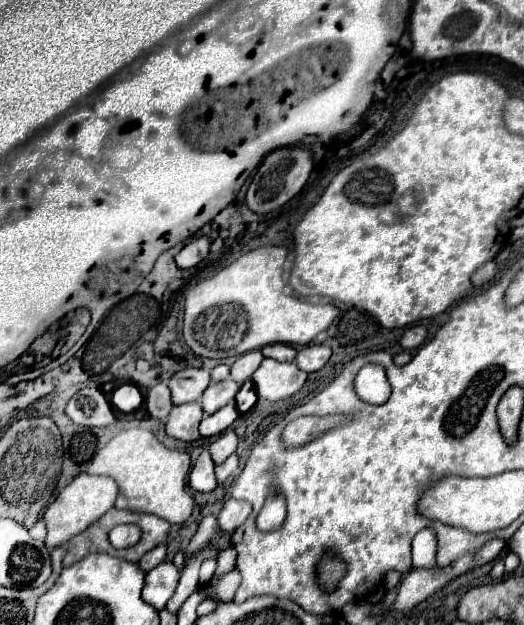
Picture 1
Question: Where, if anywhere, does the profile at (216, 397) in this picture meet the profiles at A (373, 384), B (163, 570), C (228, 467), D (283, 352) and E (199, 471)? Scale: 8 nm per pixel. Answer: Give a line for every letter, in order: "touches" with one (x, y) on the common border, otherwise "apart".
A: apart
B: apart
C: apart
D: apart
E: apart

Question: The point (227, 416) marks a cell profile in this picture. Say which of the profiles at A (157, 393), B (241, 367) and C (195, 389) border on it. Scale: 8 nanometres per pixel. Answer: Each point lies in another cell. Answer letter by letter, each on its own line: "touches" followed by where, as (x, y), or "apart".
A: apart
B: apart
C: apart

